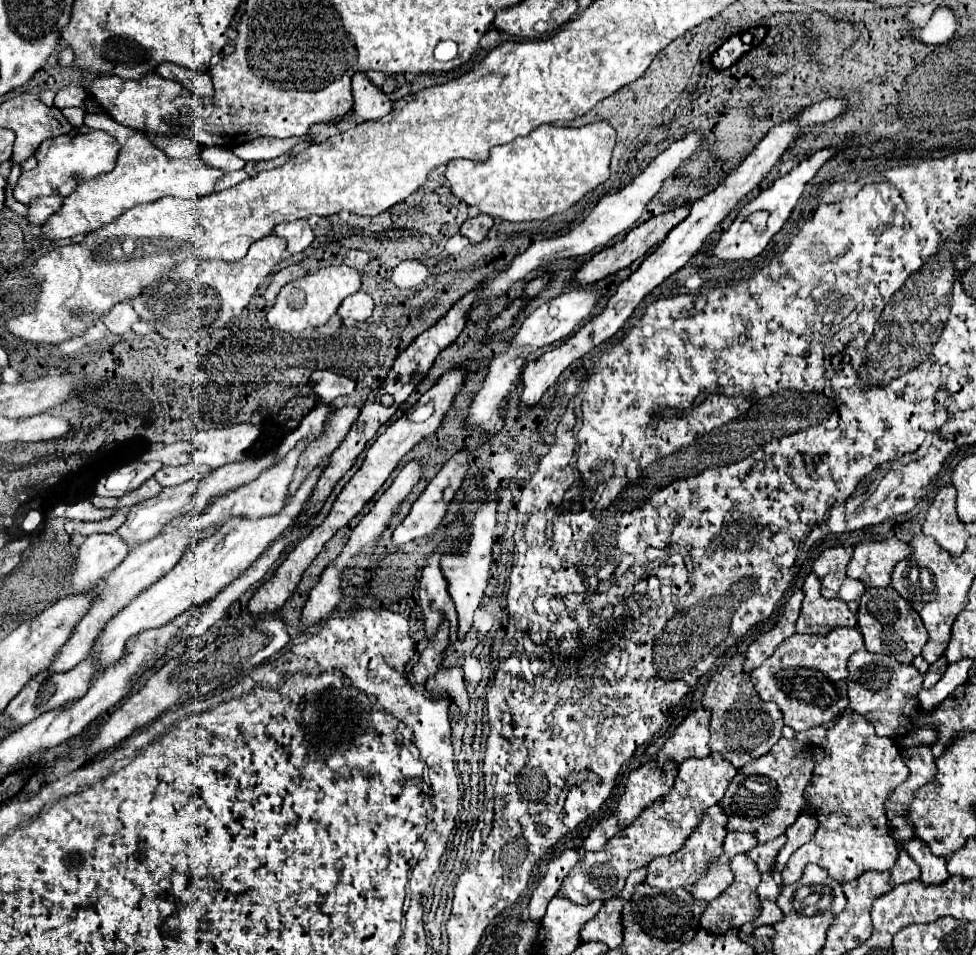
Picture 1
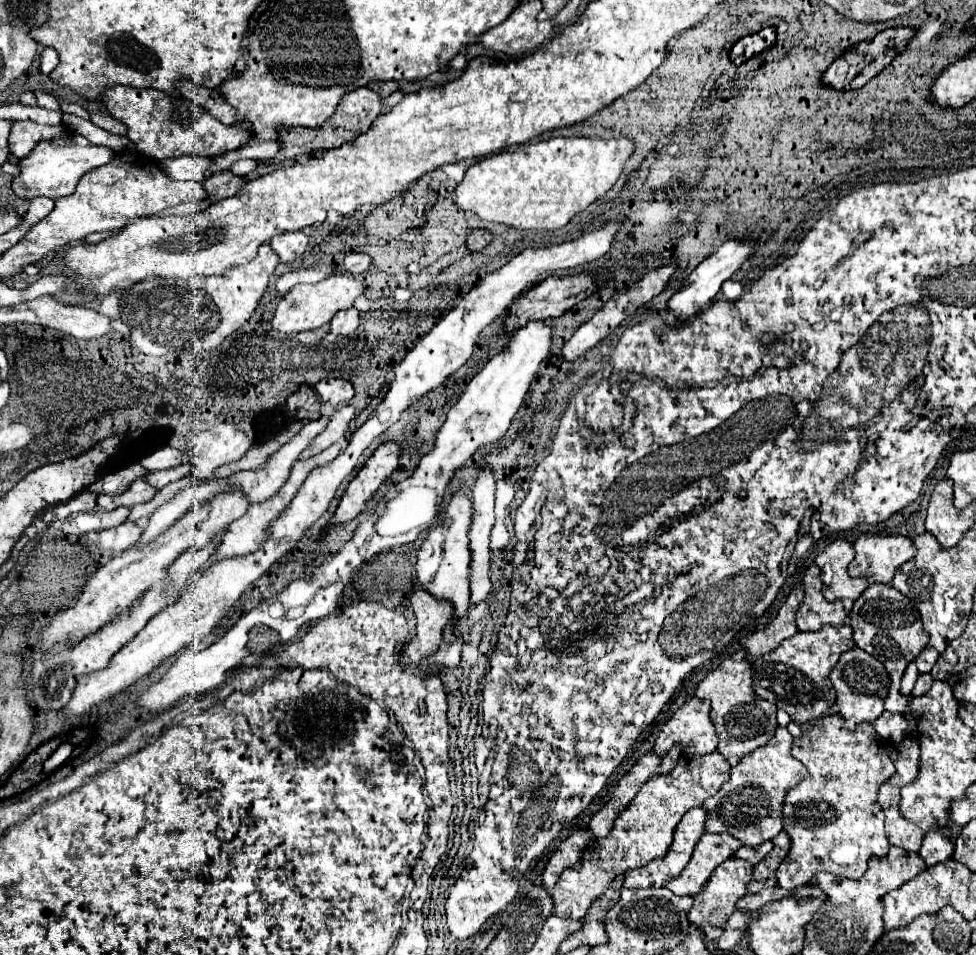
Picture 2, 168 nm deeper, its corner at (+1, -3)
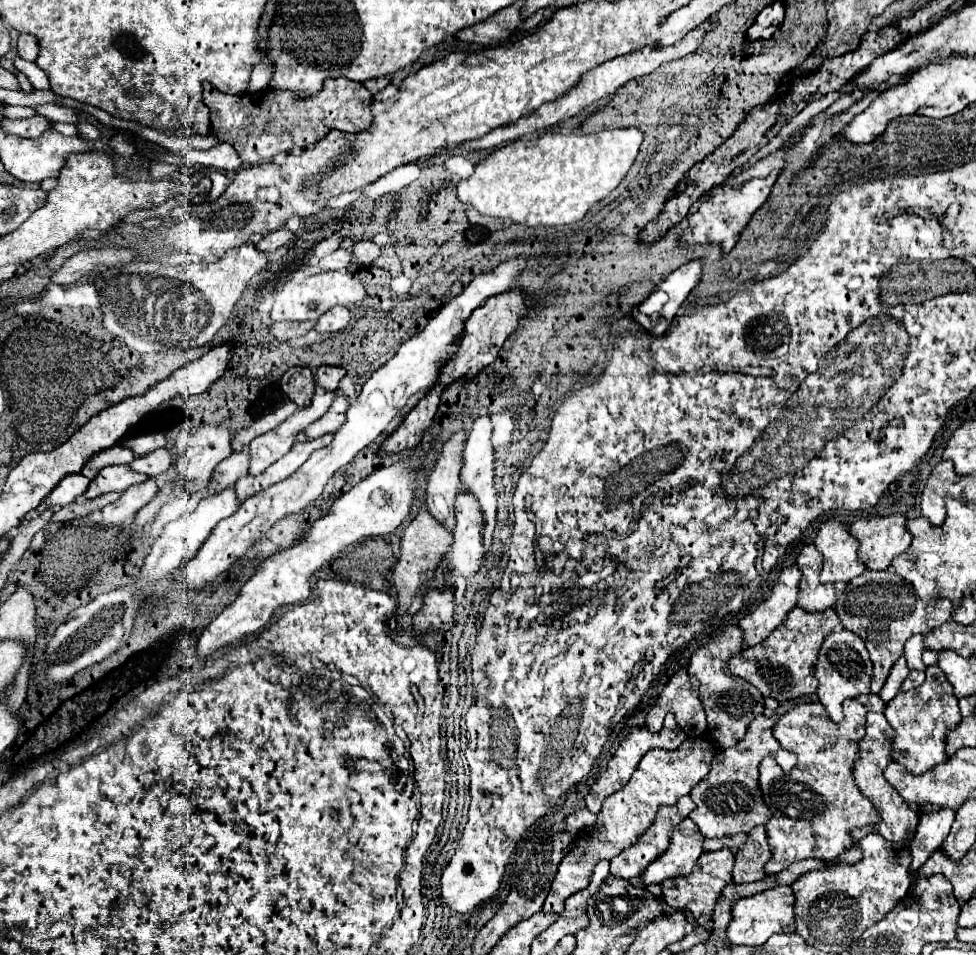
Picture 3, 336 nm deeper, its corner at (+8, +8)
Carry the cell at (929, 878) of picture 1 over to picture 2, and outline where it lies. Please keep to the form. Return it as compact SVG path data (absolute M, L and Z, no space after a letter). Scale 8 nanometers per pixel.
M925 835L921 845L921 859L931 867L951 859L953 855L953 841L947 835Z

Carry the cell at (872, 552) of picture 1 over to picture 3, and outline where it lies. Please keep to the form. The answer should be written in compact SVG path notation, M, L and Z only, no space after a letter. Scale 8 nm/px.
M902 514L856 520L850 524L850 534L860 542L858 560L870 570L886 570L912 542Z

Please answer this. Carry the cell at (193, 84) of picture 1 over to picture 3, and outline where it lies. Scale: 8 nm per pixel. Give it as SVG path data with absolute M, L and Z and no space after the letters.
M336 78L324 80L322 90L300 104L292 92L256 92L256 94L224 94L210 84L204 86L204 104L210 108L210 124L212 134L228 142L240 154L244 166L254 166L262 162L270 162L280 152L290 152L292 144L300 148L312 148L318 144L332 128L346 132L360 132L368 128L372 114L372 94L364 88L364 84Z

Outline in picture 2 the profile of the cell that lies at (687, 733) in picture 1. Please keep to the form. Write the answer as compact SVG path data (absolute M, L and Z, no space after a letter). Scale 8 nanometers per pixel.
M689 697L663 725L653 749L663 755L673 745L679 745L685 755L705 755L717 749L717 735L709 719L707 699Z

